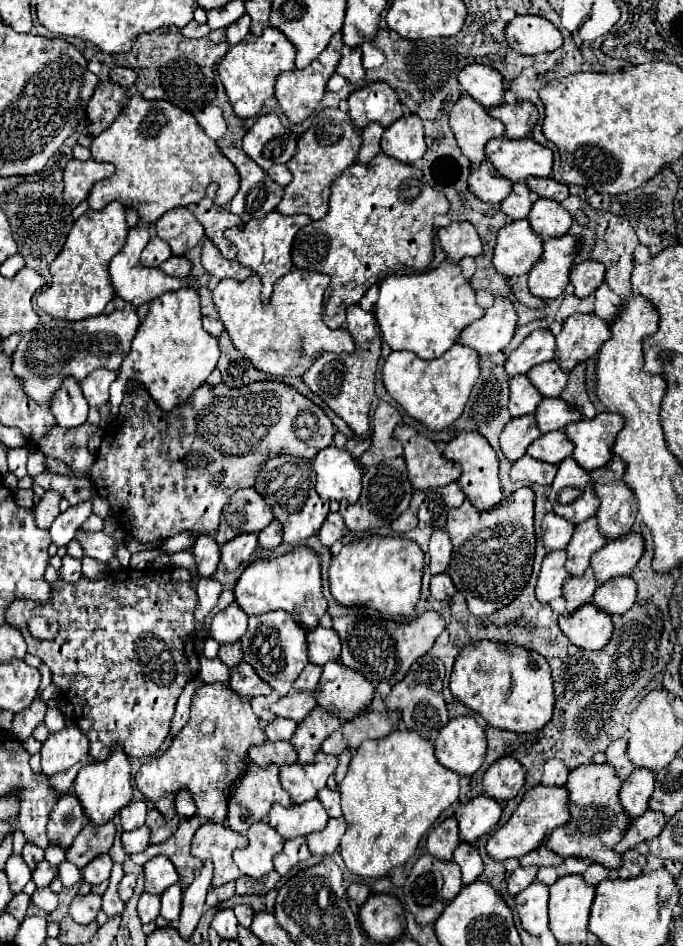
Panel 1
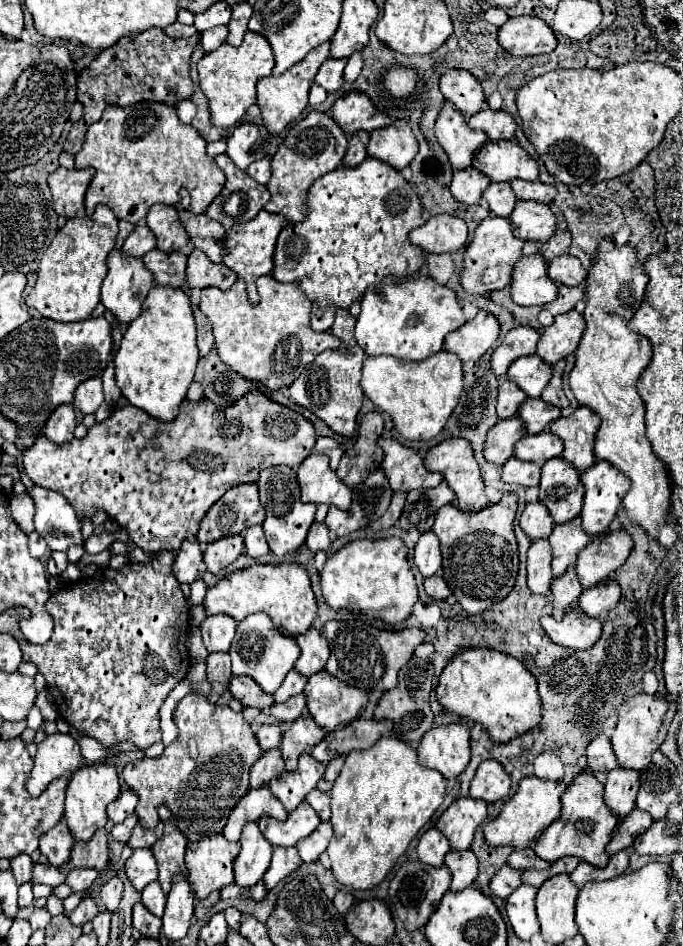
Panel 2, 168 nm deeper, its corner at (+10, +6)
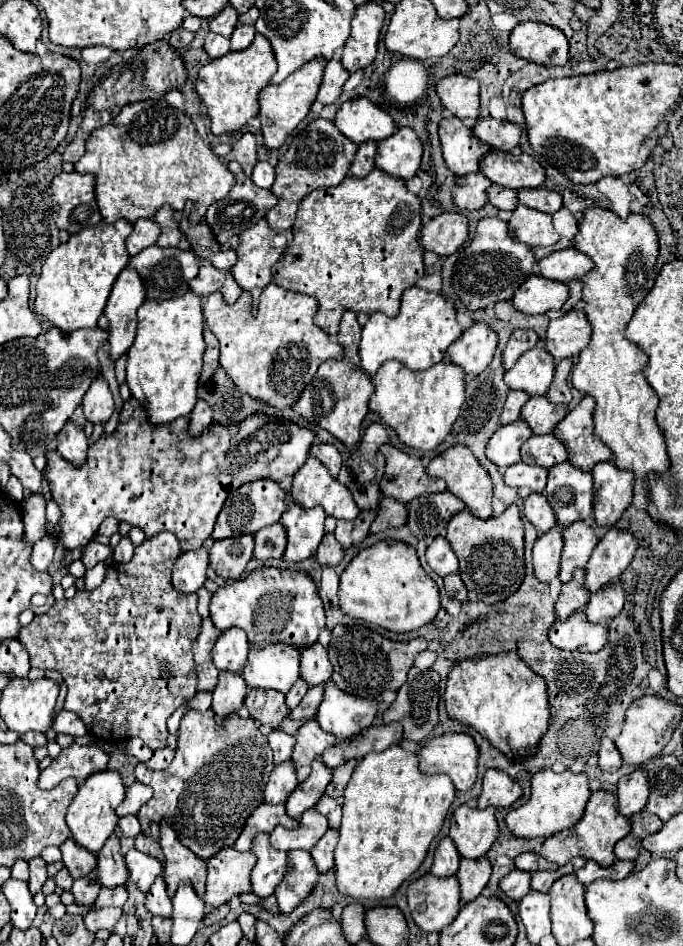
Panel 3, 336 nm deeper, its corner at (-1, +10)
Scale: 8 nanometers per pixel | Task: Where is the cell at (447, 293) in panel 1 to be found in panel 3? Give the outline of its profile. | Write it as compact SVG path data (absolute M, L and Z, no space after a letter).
M408 287L402 293L402 307L396 317L388 317L382 311L374 311L368 323L362 327L360 361L368 375L374 375L378 367L388 359L398 359L412 371L424 371L444 359L446 349L462 335L462 327L456 319L456 307L442 293L432 293L420 287Z

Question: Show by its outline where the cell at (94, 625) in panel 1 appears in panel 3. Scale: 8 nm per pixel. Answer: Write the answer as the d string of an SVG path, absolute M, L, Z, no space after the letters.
M160 533L160 535L152 537L152 539L146 539L140 547L136 547L134 559L128 565L114 563L114 565L108 567L106 579L104 579L104 583L100 587L96 587L94 591L78 591L74 599L56 601L46 615L34 617L30 625L26 625L26 627L20 629L18 641L28 649L28 653L30 653L30 665L32 667L40 667L44 671L54 669L54 671L62 673L64 683L68 687L64 709L74 711L84 721L86 729L92 731L90 735L94 735L98 739L108 741L108 731L110 731L114 735L114 739L140 737L150 749L164 749L166 747L166 737L168 737L168 729L166 729L168 717L176 711L176 707L184 699L188 699L188 697L192 697L196 693L196 669L194 669L194 659L192 659L192 643L198 637L202 619L200 619L200 615L196 611L196 593L182 593L182 591L174 589L174 585L172 585L172 567L174 567L174 561L178 559L180 553L182 553L180 551L180 543L178 543L176 535L172 535L172 533Z

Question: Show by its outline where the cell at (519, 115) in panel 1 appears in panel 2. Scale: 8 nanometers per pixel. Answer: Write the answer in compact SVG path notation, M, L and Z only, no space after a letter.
M491 109L475 113L467 123L475 131L485 131L491 141L513 139L515 127L517 127L515 119L509 113L505 113L505 111L491 111Z

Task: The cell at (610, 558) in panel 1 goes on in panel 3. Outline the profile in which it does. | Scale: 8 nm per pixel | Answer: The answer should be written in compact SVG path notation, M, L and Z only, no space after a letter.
M608 529L608 533L598 541L590 561L586 565L586 587L596 593L600 587L616 581L632 563L638 549L638 539L630 531Z

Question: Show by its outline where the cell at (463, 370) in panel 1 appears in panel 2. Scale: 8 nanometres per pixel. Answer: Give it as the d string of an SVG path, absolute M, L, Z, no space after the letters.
M439 351L425 361L401 361L391 355L367 357L363 361L361 389L379 411L391 415L397 433L411 441L435 439L445 427L463 391L463 363L453 353Z

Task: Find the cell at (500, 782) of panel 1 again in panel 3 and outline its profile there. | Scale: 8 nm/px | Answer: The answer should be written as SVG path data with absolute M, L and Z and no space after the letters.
M488 769L482 781L478 807L510 807L522 795L522 787L504 771Z

